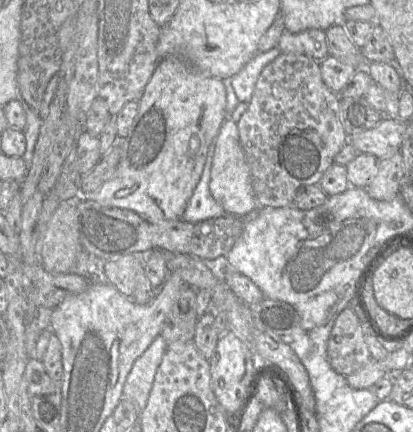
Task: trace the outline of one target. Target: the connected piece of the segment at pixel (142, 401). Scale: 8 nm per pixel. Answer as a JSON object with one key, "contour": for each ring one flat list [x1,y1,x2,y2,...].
{"contour":[[159,335,134,362,123,386,123,396,133,399,140,412,145,408,154,377,167,349,166,340]]}

